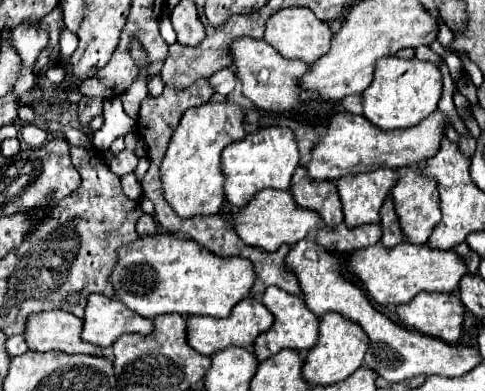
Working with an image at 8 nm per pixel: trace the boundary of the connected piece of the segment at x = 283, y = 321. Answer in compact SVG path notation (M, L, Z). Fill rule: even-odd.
M269 286L263 294L263 304L271 310L271 314L275 316L275 324L261 334L255 340L255 356L257 360L265 360L275 356L279 350L283 348L293 348L293 350L311 350L311 346L315 346L315 338L319 338L319 316L315 316L303 302L301 296L297 294L287 294L285 290L277 288L277 286Z

